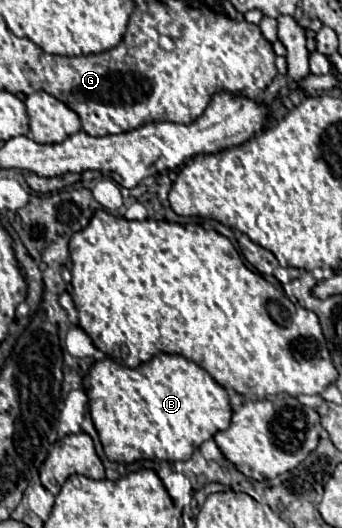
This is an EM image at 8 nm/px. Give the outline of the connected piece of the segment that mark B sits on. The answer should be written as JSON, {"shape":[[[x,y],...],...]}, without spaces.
{"shape":[[[160,353],[142,369],[124,367],[112,359],[96,361],[84,377],[90,415],[100,435],[104,453],[114,463],[142,459],[184,461],[218,431],[226,431],[232,405],[226,389],[208,371],[182,355]]]}

